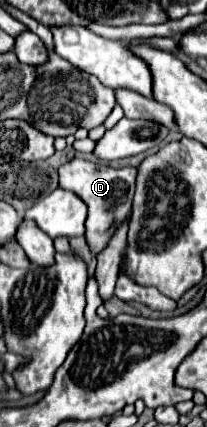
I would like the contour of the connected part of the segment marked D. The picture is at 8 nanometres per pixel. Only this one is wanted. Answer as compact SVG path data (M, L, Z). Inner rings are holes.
M73 158L59 168L59 186L63 190L75 192L89 208L85 236L95 254L99 254L103 246L107 246L115 228L121 226L123 220L129 216L135 192L135 174L137 168L111 168L107 164L89 162L83 158Z

